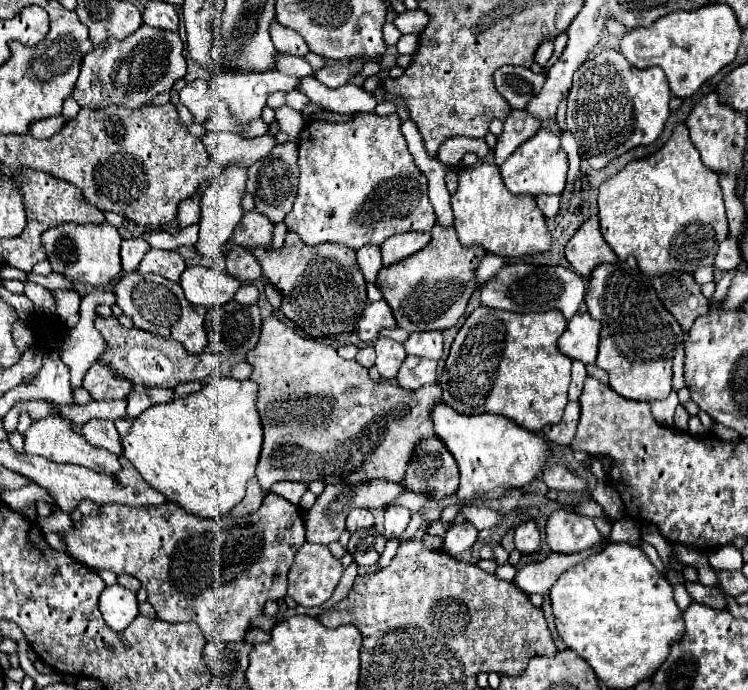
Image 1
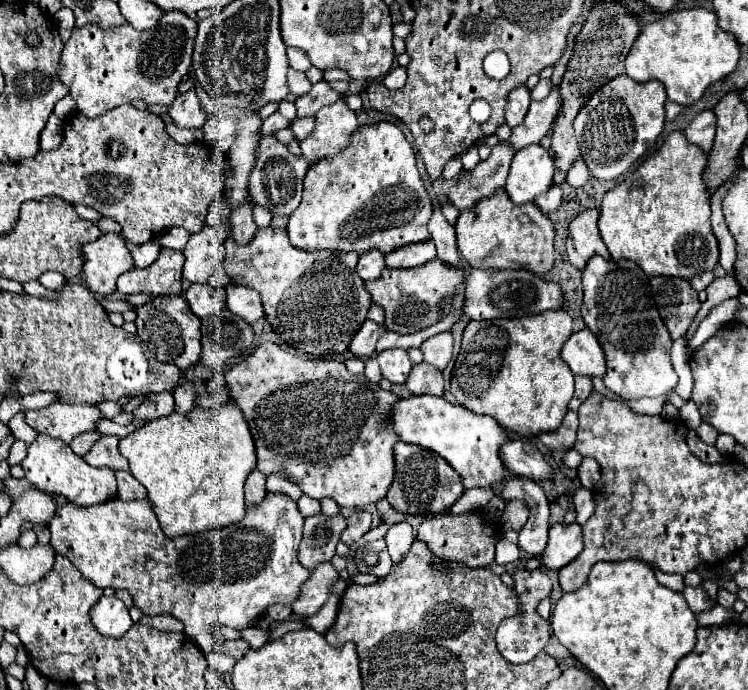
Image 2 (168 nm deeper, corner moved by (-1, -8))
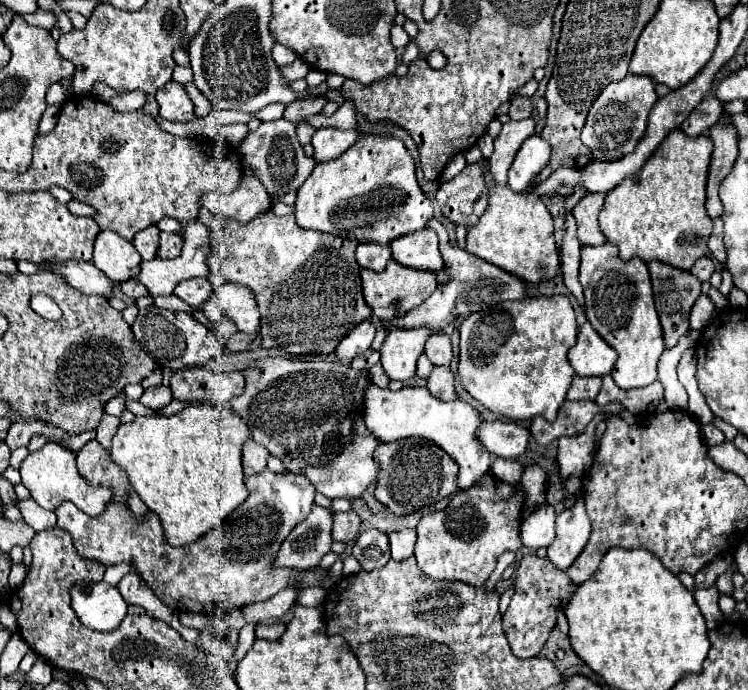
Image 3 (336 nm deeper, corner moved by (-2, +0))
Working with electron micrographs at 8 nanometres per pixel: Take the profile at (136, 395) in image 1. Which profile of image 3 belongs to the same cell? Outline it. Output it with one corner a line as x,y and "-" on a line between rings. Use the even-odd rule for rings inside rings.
159,385
159,387
153,387
153,389
145,389
145,393
143,393
143,397
139,401
145,407
151,407
151,409
159,411
159,409
167,407
171,403
171,399
173,399
171,389
167,385

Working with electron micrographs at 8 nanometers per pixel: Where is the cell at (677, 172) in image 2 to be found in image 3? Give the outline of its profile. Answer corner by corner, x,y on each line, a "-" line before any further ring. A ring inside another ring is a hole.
675,129
659,145
645,167
607,193
599,227
605,237
619,247
623,261
639,257
643,261
663,261
677,269
691,269
699,257
709,253
707,239
713,221
705,213
705,185
713,143
707,135
689,137

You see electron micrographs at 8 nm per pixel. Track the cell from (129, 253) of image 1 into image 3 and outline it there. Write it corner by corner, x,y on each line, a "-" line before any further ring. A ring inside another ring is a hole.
155,225
139,231
133,239
135,249
139,251
139,255
143,257
143,261
149,261
153,257
157,257
157,249
159,249
159,229

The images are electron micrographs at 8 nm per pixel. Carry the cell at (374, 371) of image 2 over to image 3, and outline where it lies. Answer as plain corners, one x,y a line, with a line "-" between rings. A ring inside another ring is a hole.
377,363
375,367
371,367
371,383
379,385
379,387
387,387
387,385
389,385
389,377
387,377
387,373
383,371
381,363

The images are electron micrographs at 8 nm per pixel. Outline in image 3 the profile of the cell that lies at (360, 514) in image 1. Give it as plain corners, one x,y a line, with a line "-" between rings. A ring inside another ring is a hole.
347,511
347,513
333,513
333,529
331,529
331,537
333,541
341,541
341,543
349,543
359,535
359,515
355,511

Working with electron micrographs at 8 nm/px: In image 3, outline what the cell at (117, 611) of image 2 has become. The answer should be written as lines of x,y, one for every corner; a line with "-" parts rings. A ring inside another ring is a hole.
79,581
69,595
75,615
93,631
113,631
127,615
127,603
119,589
105,581

